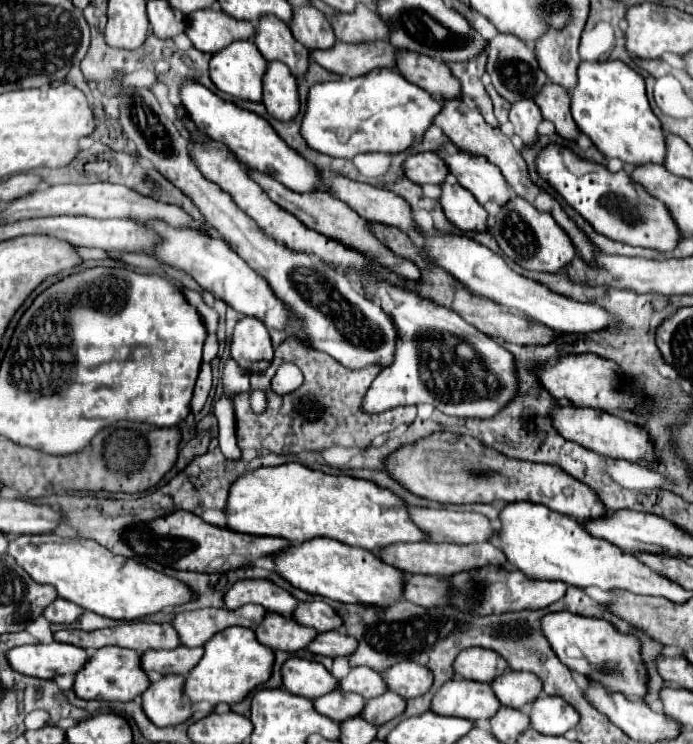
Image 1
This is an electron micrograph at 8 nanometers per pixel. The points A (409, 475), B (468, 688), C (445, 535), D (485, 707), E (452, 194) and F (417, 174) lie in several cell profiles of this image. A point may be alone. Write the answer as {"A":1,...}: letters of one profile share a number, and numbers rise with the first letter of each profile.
{"A":1,"B":2,"C":3,"D":2,"E":4,"F":5}

